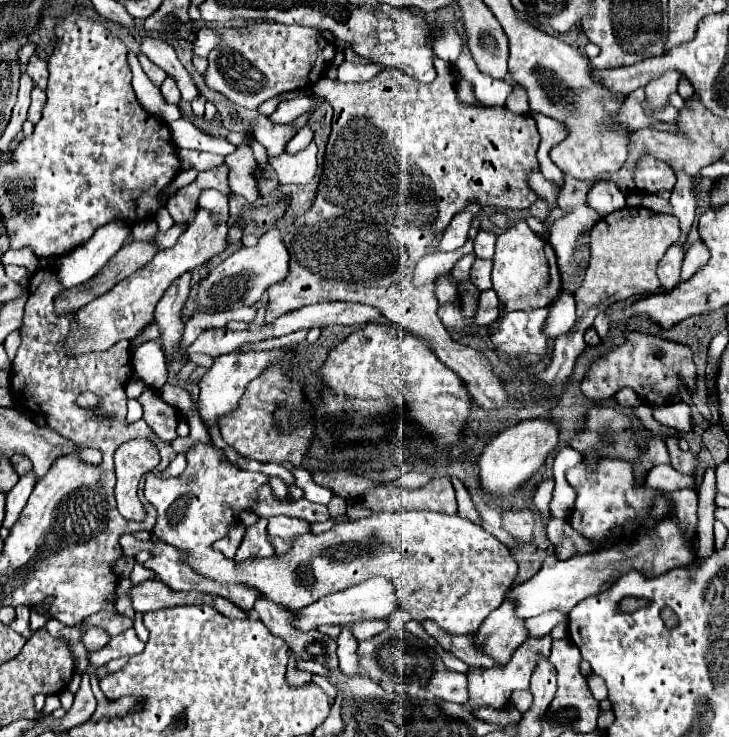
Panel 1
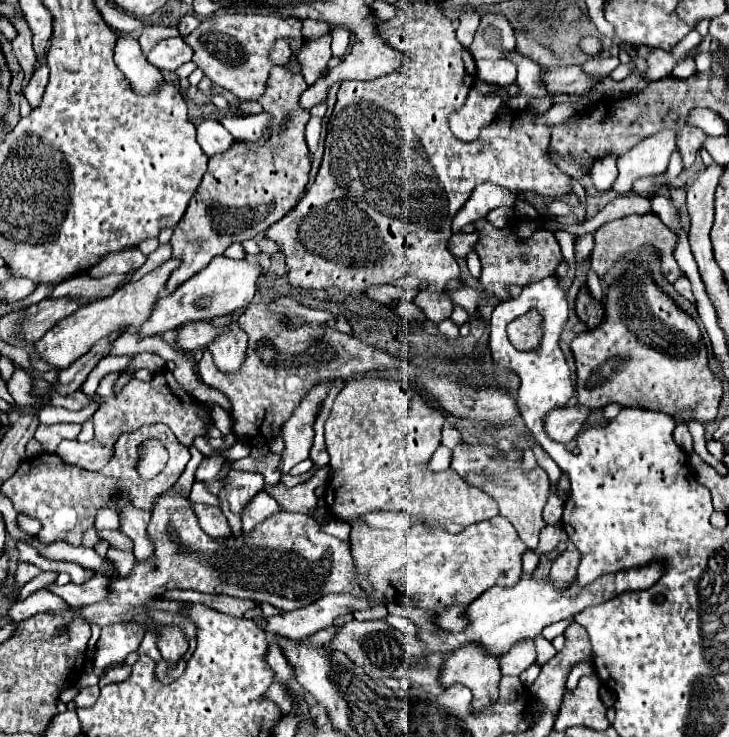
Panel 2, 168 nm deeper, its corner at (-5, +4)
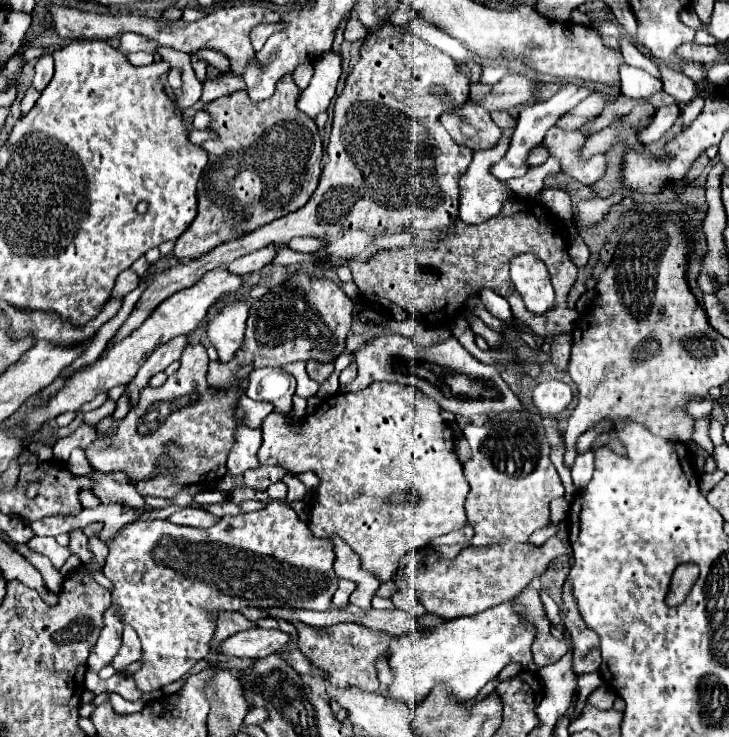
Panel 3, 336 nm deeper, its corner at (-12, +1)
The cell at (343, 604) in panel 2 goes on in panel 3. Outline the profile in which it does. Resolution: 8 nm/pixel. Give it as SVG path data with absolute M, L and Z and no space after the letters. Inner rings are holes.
M252 628L238 632L226 638L220 644L220 652L228 656L248 656L248 658L266 658L284 646L288 646L288 634L280 628L266 630L266 628Z

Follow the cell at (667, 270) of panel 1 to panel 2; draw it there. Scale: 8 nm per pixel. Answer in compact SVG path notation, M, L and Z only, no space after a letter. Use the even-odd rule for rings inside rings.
M687 277L677 279L677 281L675 281L675 289L677 289L685 299L689 299L691 303L695 303L695 297L693 297L693 291L691 291L691 283L689 283Z

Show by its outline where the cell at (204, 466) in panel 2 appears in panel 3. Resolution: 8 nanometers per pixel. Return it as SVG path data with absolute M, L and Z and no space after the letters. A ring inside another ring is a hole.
M188 344L186 354L180 358L180 368L168 376L168 380L160 388L144 388L138 396L138 404L122 418L113 421L112 416L107 416L97 423L98 438L86 448L86 458L90 464L100 470L100 472L126 472L132 480L142 480L150 476L154 466L160 462L160 458L168 460L170 468L178 468L176 476L182 484L212 484L220 480L226 474L226 458L228 452L232 450L232 444L236 444L236 422L232 422L232 408L236 406L240 392L232 390L222 390L222 394L212 396L208 392L208 382L206 382L206 372L208 372L208 354L202 344ZM166 442L176 442L180 444L182 450L170 450L164 452L162 446Z

